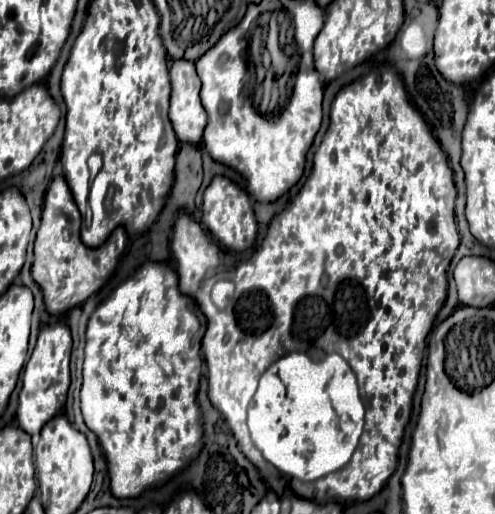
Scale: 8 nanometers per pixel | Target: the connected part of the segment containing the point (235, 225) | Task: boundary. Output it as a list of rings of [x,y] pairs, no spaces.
[[[214,176],[210,186],[206,188],[204,204],[202,204],[202,224],[216,238],[220,246],[238,250],[238,252],[250,248],[258,232],[258,222],[256,222],[254,208],[248,194],[226,176]]]

